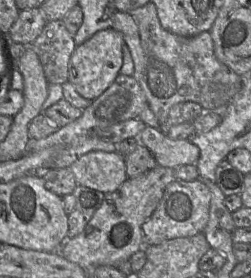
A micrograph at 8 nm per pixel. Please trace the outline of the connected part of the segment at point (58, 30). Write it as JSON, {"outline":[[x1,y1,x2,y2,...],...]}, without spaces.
{"outline":[[64,20,48,21,32,44,50,84,68,81,69,62,77,45]]}

